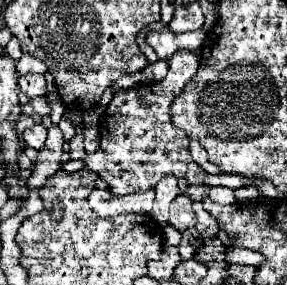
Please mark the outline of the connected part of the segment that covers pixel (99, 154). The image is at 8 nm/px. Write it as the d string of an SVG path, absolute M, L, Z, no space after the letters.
M177 51L169 59L169 71L163 81L117 91L101 119L101 147L95 153L87 153L83 163L101 175L115 195L129 195L147 191L157 185L163 175L175 175L187 179L188 185L206 184L239 189L246 185L241 175L212 175L199 167L189 153L189 137L183 129L171 123L171 103L181 93L185 83L197 73L199 55L195 51Z

